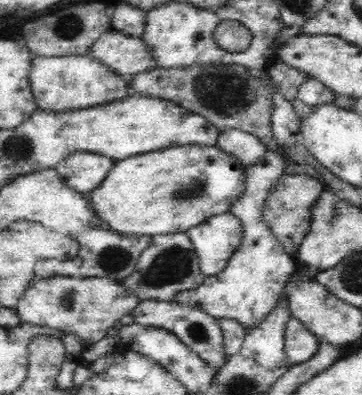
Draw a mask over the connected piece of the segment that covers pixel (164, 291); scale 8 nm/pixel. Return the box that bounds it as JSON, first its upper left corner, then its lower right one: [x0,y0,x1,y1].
[123,231,206,301]

